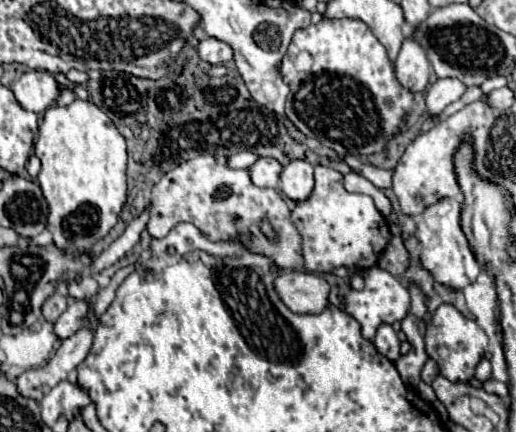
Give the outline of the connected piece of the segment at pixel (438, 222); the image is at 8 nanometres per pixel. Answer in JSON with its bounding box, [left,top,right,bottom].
[414,199,482,289]

